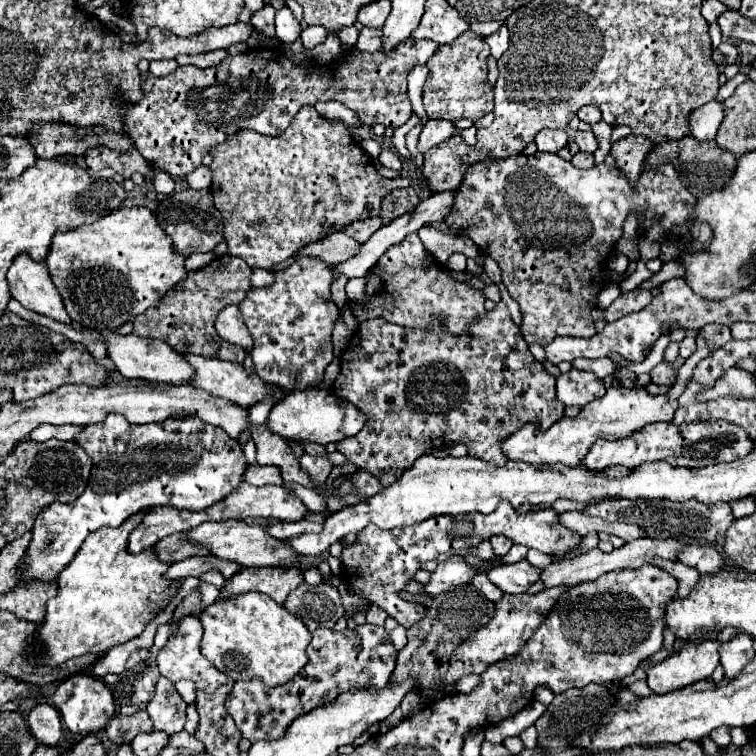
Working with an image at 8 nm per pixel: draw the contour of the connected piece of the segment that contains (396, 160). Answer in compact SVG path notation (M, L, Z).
M382 150L380 154L380 162L386 166L386 168L392 168L392 170L402 170L402 160L396 152L392 150Z

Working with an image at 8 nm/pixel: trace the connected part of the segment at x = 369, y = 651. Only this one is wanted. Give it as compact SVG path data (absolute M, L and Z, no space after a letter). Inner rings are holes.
M364 624L354 630L332 632L316 628L308 644L308 664L288 684L270 688L260 680L236 682L226 698L226 710L234 718L240 734L250 742L278 740L290 724L304 712L332 704L342 692L354 688L384 688L396 664L396 648L382 626Z

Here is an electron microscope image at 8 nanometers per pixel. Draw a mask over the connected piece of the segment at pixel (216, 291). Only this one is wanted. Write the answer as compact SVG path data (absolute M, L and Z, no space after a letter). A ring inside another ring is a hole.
M218 256L208 266L188 272L188 276L178 282L170 292L166 292L158 306L148 308L148 312L142 312L134 318L134 334L144 338L158 338L170 344L176 352L190 352L214 358L222 340L218 332L214 330L216 312L224 308L226 304L240 304L244 296L248 294L250 286L250 266L244 264L244 260L236 256Z

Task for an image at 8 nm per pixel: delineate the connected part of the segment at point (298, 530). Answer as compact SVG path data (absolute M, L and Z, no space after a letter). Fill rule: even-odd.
M298 520L298 522L282 522L282 524L276 524L276 526L270 526L268 534L278 538L278 540L286 540L286 538L292 538L292 536L300 536L304 532L320 532L320 528L322 528L322 524Z

